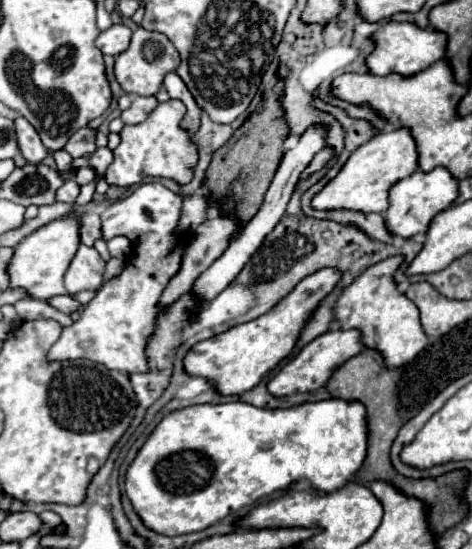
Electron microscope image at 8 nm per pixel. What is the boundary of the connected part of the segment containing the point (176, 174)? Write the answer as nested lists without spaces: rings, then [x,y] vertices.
[[[170,99],[166,103],[160,103],[144,123],[126,125],[120,133],[122,143],[114,149],[114,161],[106,171],[106,181],[120,187],[134,187],[142,183],[144,177],[170,177],[180,185],[188,183],[184,179],[188,175],[188,167],[196,157],[196,151],[190,143],[190,135],[180,127],[184,115],[186,107],[182,105],[182,101]]]

